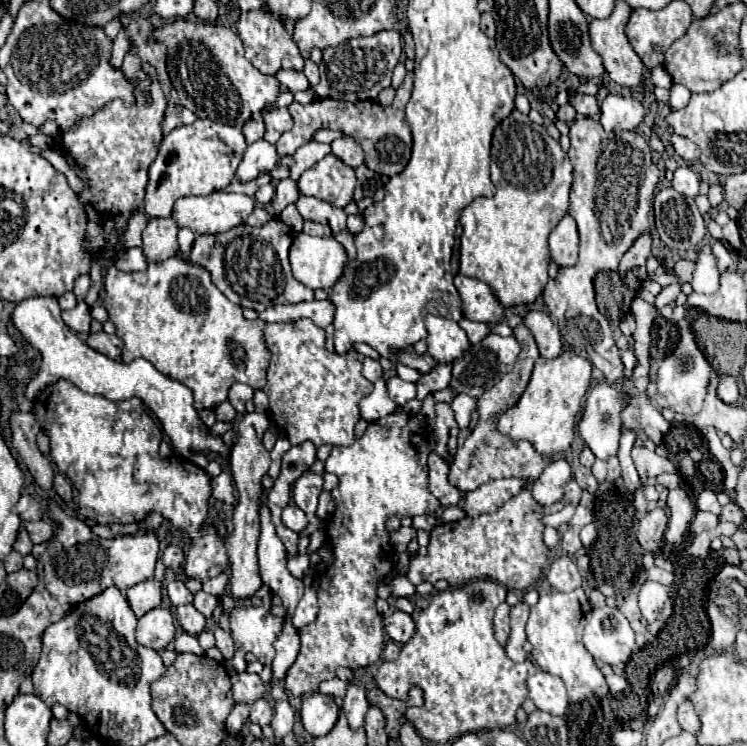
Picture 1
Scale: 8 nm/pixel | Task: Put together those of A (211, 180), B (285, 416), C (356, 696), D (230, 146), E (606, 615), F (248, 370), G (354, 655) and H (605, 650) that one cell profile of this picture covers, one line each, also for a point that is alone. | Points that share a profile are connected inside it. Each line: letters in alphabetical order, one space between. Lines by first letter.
A D
B
C
E H
F
G

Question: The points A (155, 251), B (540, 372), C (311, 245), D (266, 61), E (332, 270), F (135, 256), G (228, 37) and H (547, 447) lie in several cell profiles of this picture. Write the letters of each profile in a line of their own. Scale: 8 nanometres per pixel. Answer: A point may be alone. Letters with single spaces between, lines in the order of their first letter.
A
B H
C E
D
F
G

